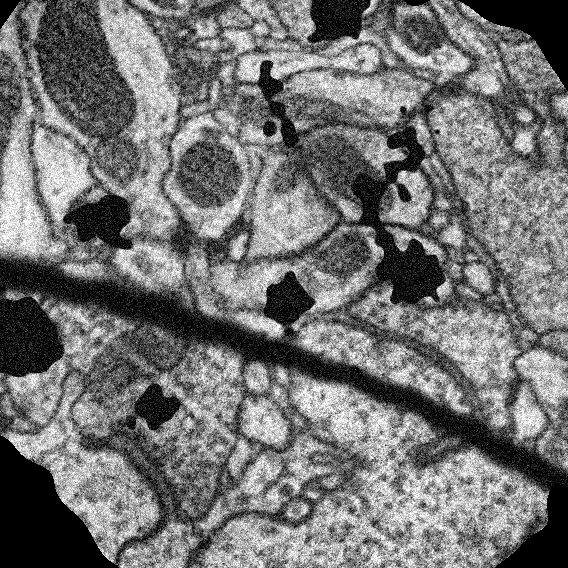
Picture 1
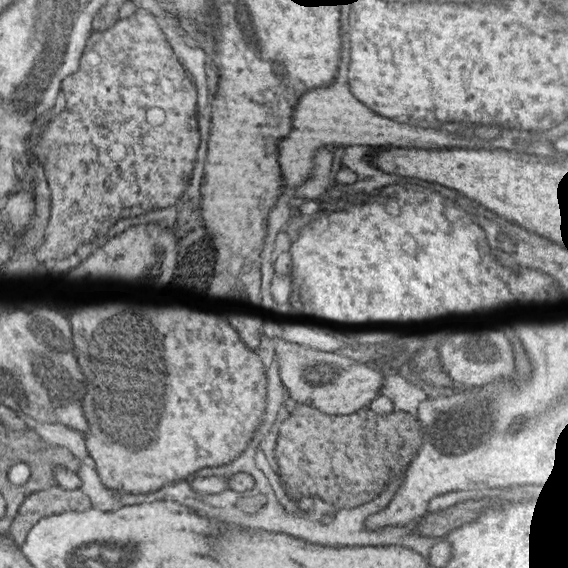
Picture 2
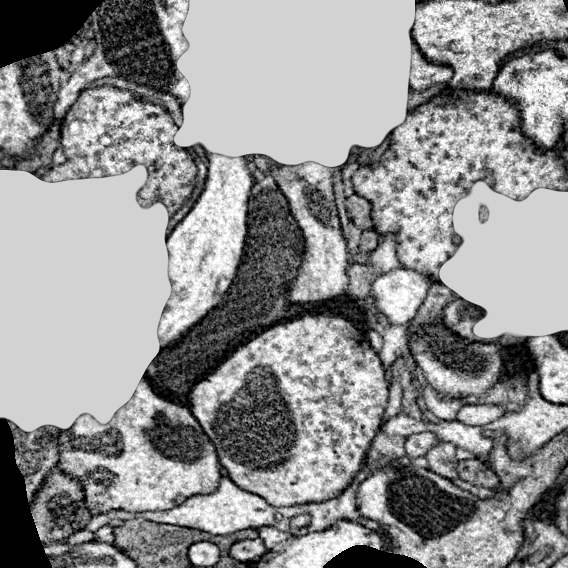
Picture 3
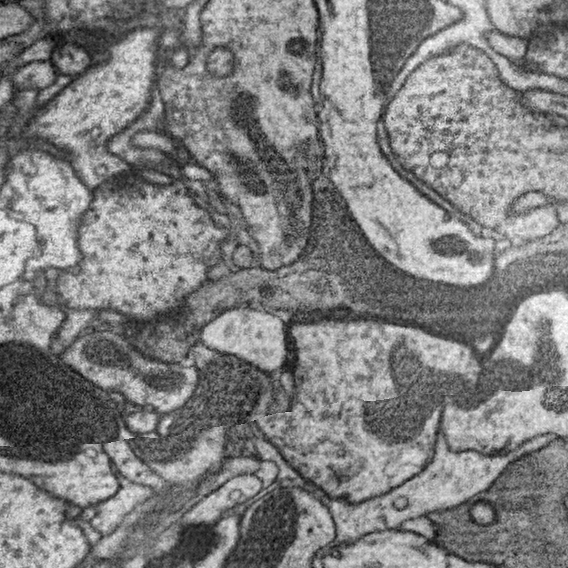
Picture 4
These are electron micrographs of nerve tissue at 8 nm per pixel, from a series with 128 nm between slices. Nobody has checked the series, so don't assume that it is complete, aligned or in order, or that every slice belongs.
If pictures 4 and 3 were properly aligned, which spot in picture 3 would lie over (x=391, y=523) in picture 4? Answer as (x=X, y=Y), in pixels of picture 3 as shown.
(x=295, y=530)

